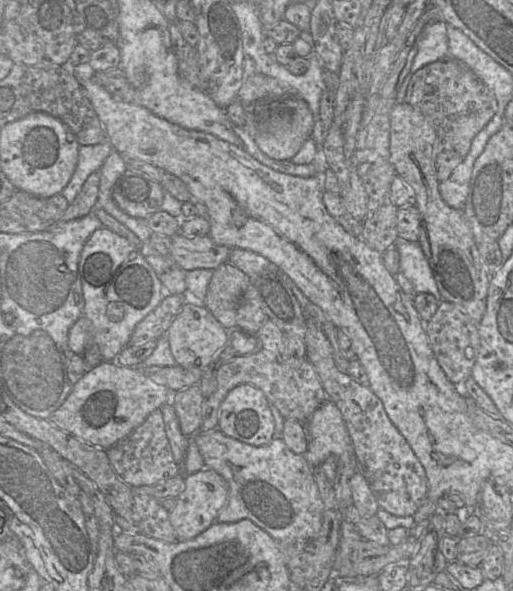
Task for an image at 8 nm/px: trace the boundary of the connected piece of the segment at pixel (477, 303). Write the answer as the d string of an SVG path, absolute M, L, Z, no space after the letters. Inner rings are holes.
M397 102L390 114L390 161L396 175L403 179L414 192L415 206L421 215L418 243L432 270L442 300L455 304L463 310L476 324L479 324L486 310L490 275L482 262L476 241L463 210L448 206L439 191L439 181L435 174L432 159L436 131L432 122L419 110L405 102Z

